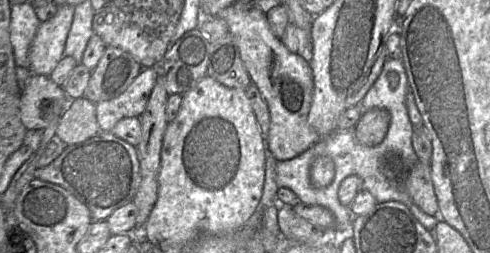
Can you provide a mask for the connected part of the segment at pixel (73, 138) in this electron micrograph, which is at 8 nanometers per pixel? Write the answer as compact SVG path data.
M80 97L70 100L67 111L60 119L56 136L65 144L72 145L93 137L99 131L95 103Z

